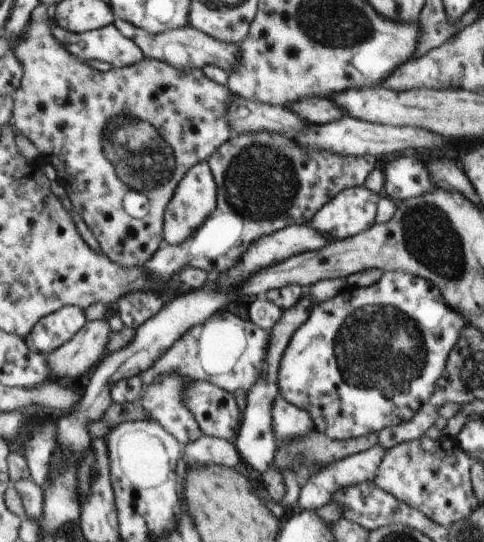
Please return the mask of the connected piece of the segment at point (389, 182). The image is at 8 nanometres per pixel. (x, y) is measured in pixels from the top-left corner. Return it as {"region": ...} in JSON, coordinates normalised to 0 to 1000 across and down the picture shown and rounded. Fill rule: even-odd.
{"region":[[[820,286],[814,297],[795,306],[793,358],[818,375],[878,358],[890,351],[886,317],[874,299],[857,292]]]}

